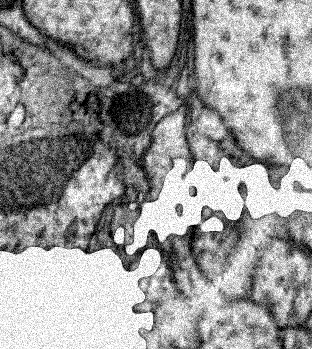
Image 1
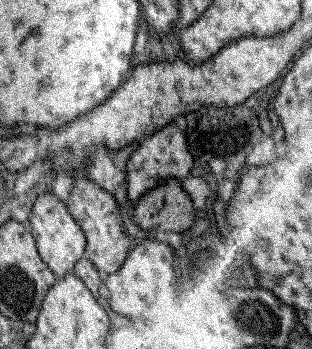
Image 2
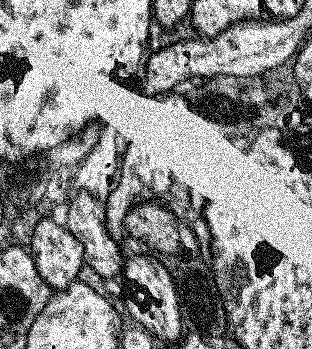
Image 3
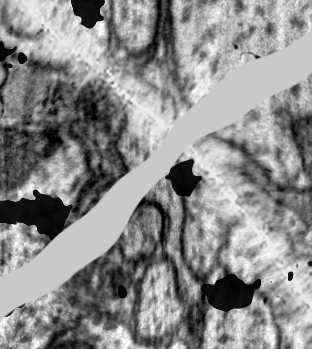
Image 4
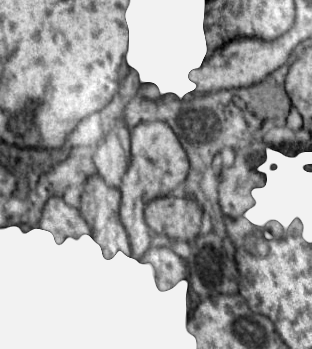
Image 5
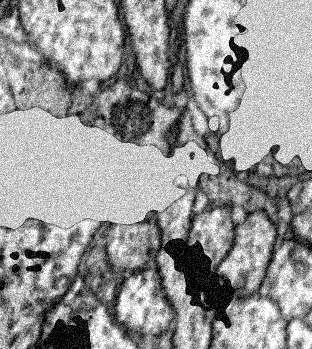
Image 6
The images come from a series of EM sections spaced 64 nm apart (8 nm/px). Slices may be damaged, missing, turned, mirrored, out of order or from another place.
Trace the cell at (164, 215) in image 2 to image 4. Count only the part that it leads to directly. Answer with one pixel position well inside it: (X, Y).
(143, 231)

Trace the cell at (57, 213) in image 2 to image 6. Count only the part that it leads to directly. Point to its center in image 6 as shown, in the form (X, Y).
(243, 269)

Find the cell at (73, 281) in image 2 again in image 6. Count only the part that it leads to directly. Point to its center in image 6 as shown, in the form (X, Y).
(245, 330)

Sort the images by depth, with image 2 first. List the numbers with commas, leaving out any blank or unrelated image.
2, 3, 5, 4, 1, 6

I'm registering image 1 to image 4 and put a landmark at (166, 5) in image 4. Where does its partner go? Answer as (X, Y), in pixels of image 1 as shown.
(188, 2)

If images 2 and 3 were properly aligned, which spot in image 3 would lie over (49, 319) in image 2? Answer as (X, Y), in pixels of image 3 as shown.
(47, 327)

